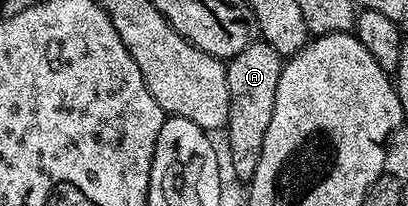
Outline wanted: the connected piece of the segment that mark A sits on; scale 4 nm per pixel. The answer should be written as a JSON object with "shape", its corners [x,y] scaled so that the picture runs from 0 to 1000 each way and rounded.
{"shape":[[[642,184],[591,243],[576,277],[554,296],[556,413],[561,417],[561,573],[551,655],[556,655],[556,718],[566,733],[566,816],[576,854],[596,883],[613,879],[615,850],[630,825],[630,786],[640,786],[640,709],[650,689],[650,631],[659,631],[659,587],[669,573],[669,495],[679,495],[679,398],[689,379],[696,277],[669,243]]]}

